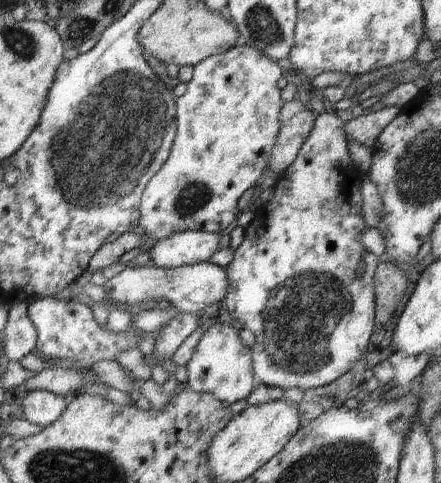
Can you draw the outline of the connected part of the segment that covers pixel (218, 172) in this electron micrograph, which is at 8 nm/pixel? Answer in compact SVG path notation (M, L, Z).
M242 42L227 50L227 52L208 57L194 67L193 78L187 82L185 94L180 98L176 98L177 133L169 157L159 172L147 184L139 204L139 230L147 234L152 239L152 242L159 242L159 240L165 240L167 236L173 236L177 232L185 231L203 231L219 234L238 219L241 214L238 210L239 199L246 190L256 185L263 172L267 172L267 164L269 164L273 148L277 144L277 134L279 134L279 128L281 128L279 114L281 114L281 108L284 106L281 90L277 86L280 78L283 78L283 72L276 61L264 56L261 52L255 50L255 47Z

